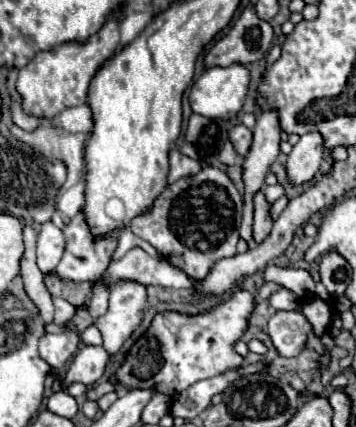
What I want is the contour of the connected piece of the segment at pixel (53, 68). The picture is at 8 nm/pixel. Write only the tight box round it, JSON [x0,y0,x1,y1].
[16,17,118,119]

